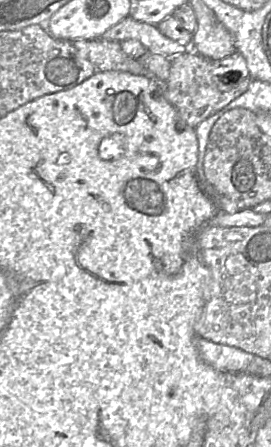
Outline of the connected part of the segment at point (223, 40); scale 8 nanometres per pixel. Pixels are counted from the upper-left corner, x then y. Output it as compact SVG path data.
M197 21L189 49L209 60L222 59L236 50L231 33L219 21L213 25L203 25Z

